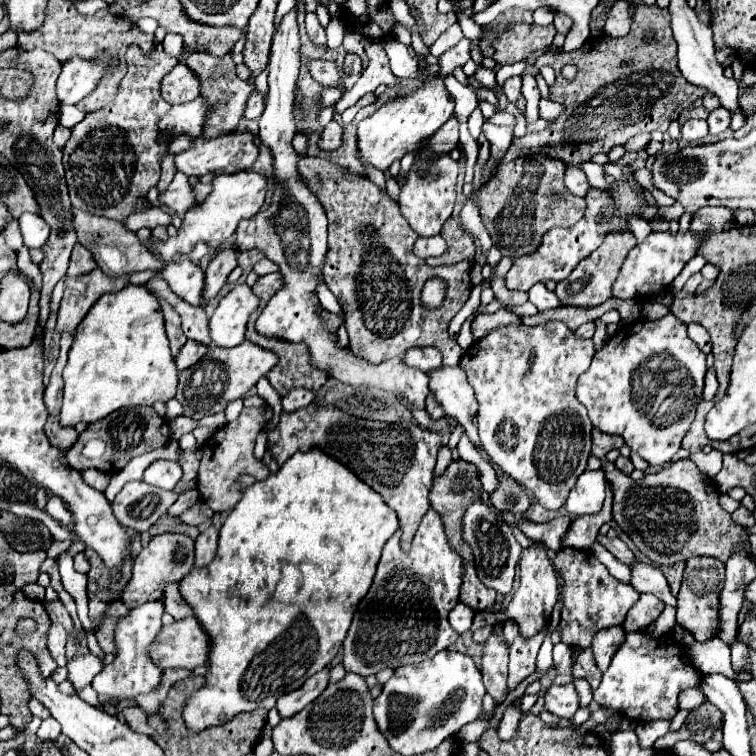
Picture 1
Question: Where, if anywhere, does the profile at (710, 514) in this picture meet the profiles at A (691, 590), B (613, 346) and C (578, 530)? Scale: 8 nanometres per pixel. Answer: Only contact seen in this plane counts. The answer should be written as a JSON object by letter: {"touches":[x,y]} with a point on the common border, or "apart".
{"A":{"touches":[706,555]},"B":{"touches":[662,466]},"C":{"touches":[612,499]}}

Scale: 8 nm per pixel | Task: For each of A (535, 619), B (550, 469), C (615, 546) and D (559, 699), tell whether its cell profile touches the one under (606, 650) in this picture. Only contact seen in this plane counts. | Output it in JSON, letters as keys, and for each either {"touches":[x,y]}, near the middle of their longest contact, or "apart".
{"A":"apart","B":"apart","C":"apart","D":"apart"}

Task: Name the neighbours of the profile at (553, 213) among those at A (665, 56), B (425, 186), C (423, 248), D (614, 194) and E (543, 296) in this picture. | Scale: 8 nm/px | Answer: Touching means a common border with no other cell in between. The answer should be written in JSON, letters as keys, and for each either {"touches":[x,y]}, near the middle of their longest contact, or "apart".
{"A":{"touches":[538,152]},"B":"apart","C":"apart","D":{"touches":[554,227]},"E":"apart"}

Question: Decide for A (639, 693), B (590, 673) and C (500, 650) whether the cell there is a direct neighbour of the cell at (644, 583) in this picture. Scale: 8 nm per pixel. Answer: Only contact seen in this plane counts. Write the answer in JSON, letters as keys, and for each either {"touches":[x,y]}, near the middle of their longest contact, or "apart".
{"A":{"touches":[655,597]},"B":"apart","C":"apart"}

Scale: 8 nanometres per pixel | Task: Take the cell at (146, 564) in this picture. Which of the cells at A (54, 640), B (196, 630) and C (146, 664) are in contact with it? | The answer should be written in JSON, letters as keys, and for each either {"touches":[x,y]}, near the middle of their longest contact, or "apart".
{"A":"apart","B":"apart","C":{"touches":[145,602]}}

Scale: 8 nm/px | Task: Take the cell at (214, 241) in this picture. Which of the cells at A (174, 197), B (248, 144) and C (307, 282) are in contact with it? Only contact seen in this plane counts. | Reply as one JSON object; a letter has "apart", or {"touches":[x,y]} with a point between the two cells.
{"A":{"touches":[188,209]},"B":{"touches":[233,173]},"C":{"touches":[239,222]}}

